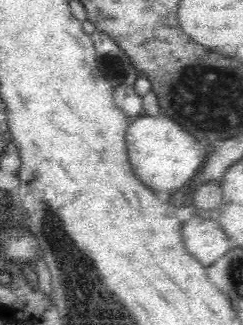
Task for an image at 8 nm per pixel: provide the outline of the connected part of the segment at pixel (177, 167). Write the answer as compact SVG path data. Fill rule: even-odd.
M140 115L133 118L125 133L128 161L136 177L152 191L176 191L193 179L207 157L202 147L190 133L186 133L170 117Z

